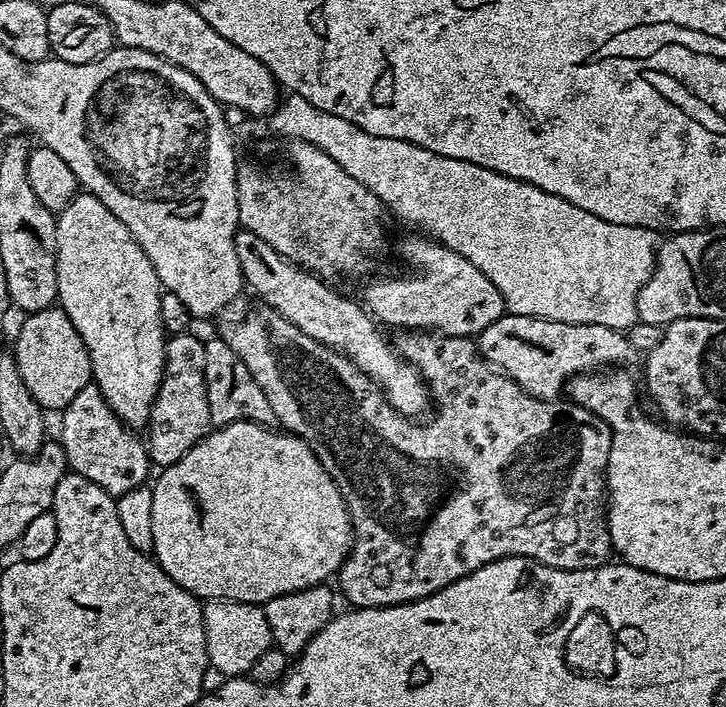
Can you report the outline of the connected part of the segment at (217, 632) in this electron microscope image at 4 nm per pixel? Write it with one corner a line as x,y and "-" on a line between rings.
214,600
203,605
204,633
208,663
224,678
240,678
248,674
254,662
273,647
270,626
264,621
263,607
255,604
235,604
232,600

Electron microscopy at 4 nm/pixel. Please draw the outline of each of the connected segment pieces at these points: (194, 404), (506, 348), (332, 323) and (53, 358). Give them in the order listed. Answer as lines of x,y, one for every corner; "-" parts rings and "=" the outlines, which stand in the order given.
176,334
164,346
164,376
146,421
146,451
157,469
169,468
210,431
210,406
206,398
205,341
189,334
=
505,314
498,322
490,322
486,330
478,337
478,347
481,356
515,382
522,391
533,396
535,400
555,401
560,391
565,391
566,385
573,378
589,372
611,369
613,366
628,366
634,359
634,353
627,335
619,328
598,326
597,324
575,324
574,322
558,322
543,320
537,316
513,316
=
237,231
236,253
245,285
249,289
253,288
260,295
259,299
278,314
282,314
282,318
298,326
302,334
341,356
347,356
358,371
384,393
385,400
394,411
409,418
423,417
429,411
430,397
424,380
390,344
384,342
377,321
359,303
356,305
338,296
319,277
305,272
303,268
297,268
289,260
279,256
252,232
=
43,308
23,317
24,325
16,336
14,355
18,374
26,390
41,409
62,410
75,396
81,395
92,380
88,351
63,308

